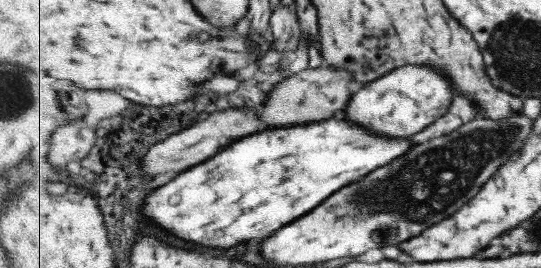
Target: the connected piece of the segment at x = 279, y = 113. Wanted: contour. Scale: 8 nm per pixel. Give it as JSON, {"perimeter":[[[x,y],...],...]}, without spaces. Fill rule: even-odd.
{"perimeter":[[[331,65],[307,68],[290,75],[271,91],[269,99],[260,111],[259,118],[267,124],[267,129],[288,128],[331,119],[344,112],[357,87],[355,76],[351,75],[351,71],[347,68],[337,68]]]}

